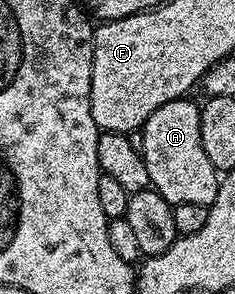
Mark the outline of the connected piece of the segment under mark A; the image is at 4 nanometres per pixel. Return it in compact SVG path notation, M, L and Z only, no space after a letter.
M182 98L179 100L172 100L163 106L159 106L159 110L155 110L151 114L151 118L147 118L147 122L142 126L140 132L143 136L143 148L141 150L141 157L147 162L147 174L149 175L149 183L152 191L161 195L169 204L182 204L183 202L192 202L194 206L203 206L208 208L210 204L215 202L215 194L217 193L217 186L219 183L219 173L215 166L211 166L211 158L207 158L206 152L203 150L203 134L201 133L201 109L195 103L192 104L192 99Z

